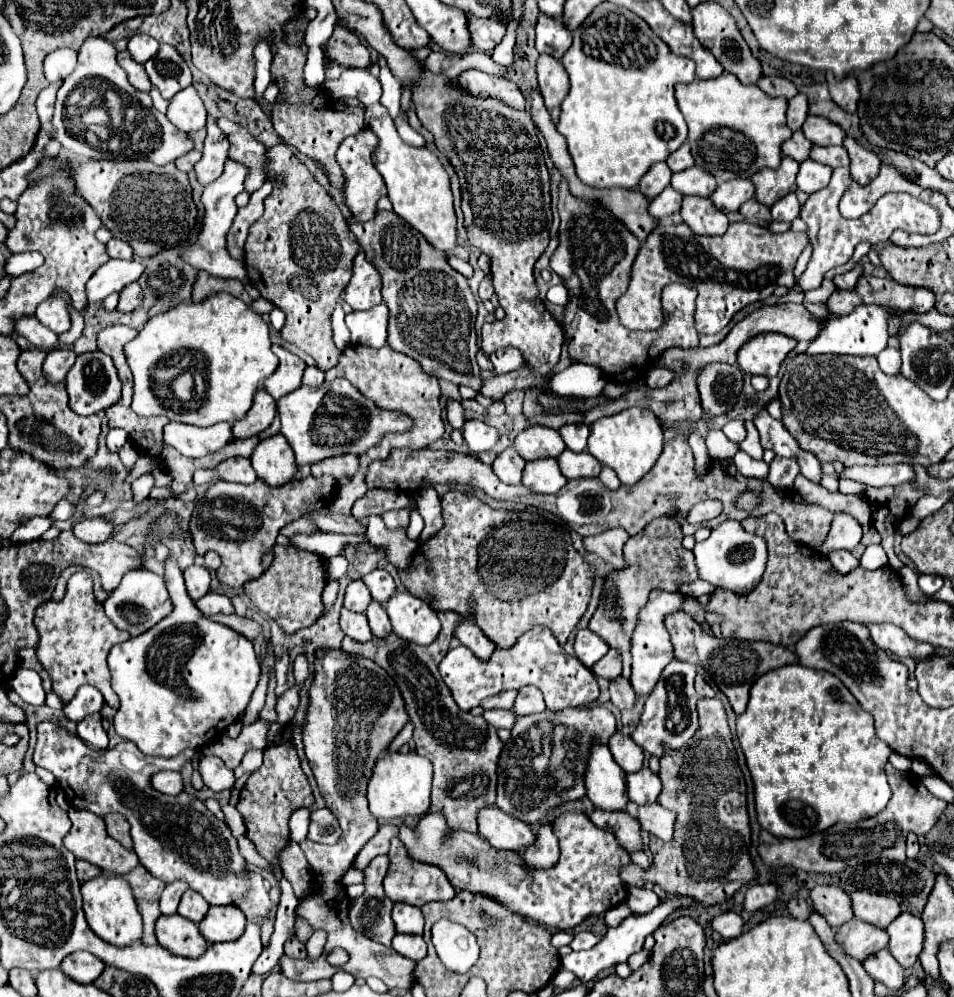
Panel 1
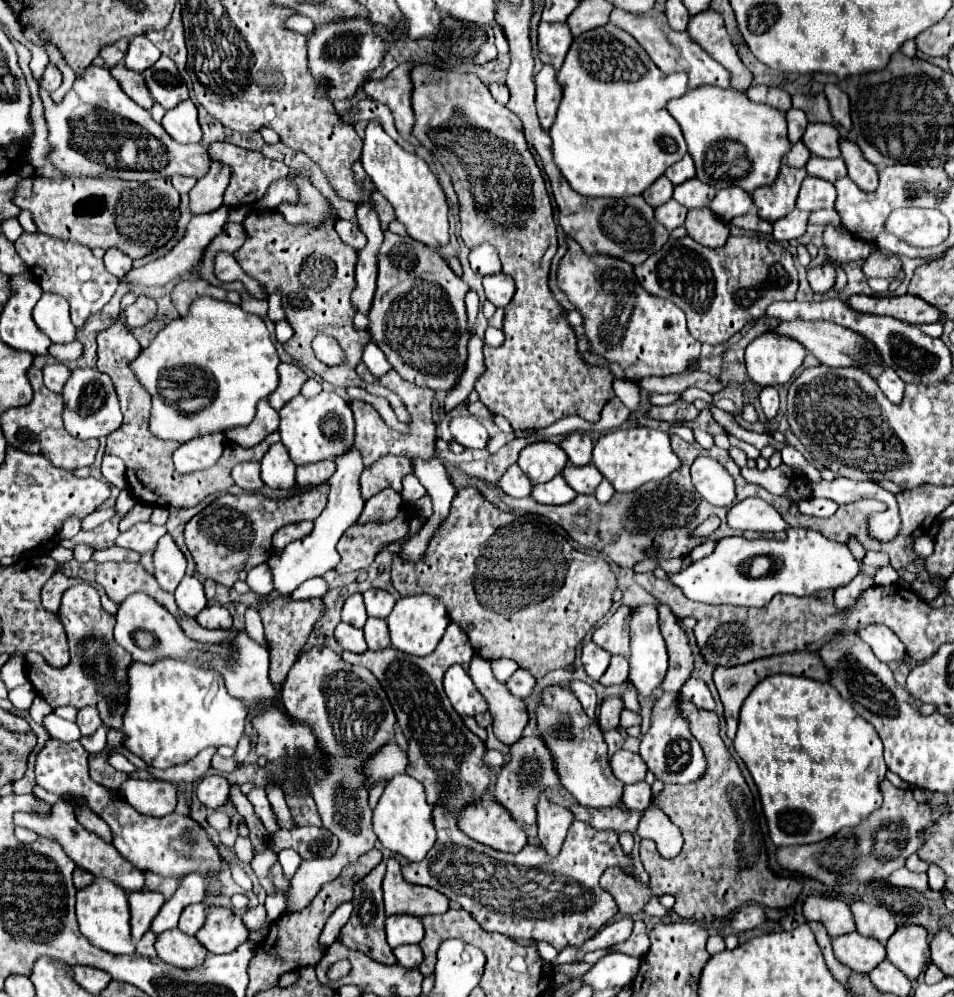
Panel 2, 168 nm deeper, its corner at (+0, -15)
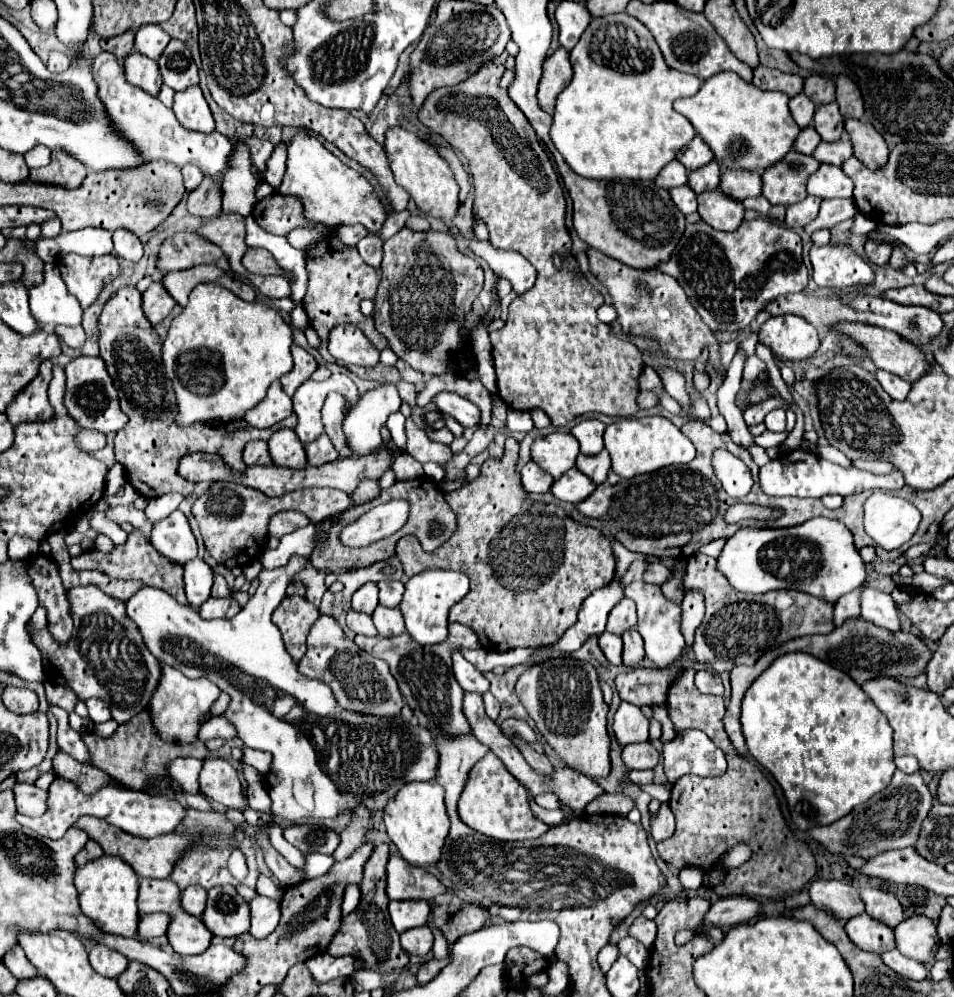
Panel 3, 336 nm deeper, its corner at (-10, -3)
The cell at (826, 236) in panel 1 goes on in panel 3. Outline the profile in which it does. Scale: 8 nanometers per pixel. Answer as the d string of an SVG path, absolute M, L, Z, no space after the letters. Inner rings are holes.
M812 247L810 261L814 269L812 277L820 287L850 287L874 281L872 267L864 267L864 261L858 255L854 255L848 247Z

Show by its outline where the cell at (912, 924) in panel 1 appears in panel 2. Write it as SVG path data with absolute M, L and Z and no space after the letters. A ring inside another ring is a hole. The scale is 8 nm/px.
M904 925L894 931L886 943L888 961L898 967L910 981L930 965L928 933L920 925Z

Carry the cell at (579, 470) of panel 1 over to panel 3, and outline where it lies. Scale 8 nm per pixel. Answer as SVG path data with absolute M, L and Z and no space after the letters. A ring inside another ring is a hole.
M600 451L598 455L578 455L578 461L576 461L576 467L588 475L596 485L598 483L604 483L606 477L608 477L608 471L610 471L610 455L608 451Z

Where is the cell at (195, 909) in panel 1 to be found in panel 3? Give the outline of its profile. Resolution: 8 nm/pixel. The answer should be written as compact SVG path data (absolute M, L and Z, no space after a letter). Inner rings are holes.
M188 887L188 889L182 893L182 907L184 907L184 911L188 911L190 915L200 917L200 915L204 913L206 899L208 899L206 889L202 889L202 887Z

